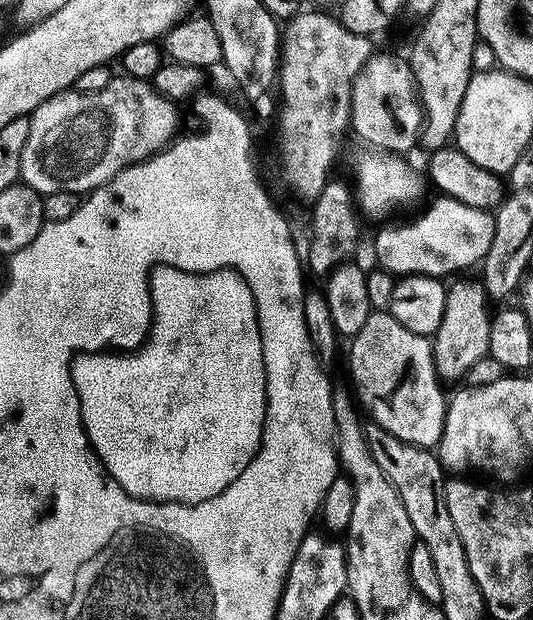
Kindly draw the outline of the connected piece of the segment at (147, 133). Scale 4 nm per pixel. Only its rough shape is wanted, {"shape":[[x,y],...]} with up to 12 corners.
{"shape":[[126,74],[28,116],[20,182],[93,191],[178,134],[178,104]]}

